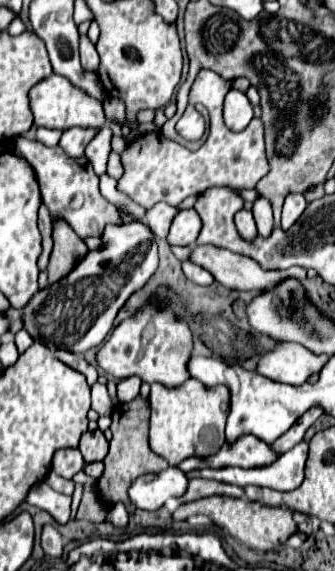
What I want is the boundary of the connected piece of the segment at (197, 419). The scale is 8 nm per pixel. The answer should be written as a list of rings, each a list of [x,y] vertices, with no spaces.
[[[197,378],[185,380],[181,386],[167,388],[163,384],[151,384],[149,394],[151,424],[149,446],[155,454],[163,456],[171,466],[189,456],[215,454],[225,444],[225,420],[229,412],[229,388],[227,386],[203,386]]]

